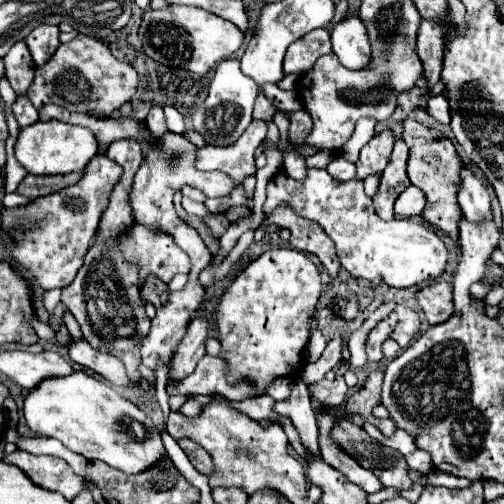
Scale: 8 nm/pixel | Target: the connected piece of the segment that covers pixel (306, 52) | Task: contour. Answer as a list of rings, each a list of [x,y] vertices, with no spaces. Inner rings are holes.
[[[314,29],[296,43],[292,43],[290,51],[284,57],[284,75],[308,73],[314,67],[316,59],[328,53],[332,53],[330,33],[326,29]]]

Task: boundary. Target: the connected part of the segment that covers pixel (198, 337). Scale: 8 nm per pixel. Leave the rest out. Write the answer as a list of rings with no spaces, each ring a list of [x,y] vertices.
[[[202,317],[194,319],[190,323],[184,339],[180,341],[176,351],[172,353],[174,359],[170,363],[168,381],[180,383],[196,369],[196,363],[206,355],[204,339],[210,335],[210,329],[212,329],[212,323],[208,319],[202,319]]]

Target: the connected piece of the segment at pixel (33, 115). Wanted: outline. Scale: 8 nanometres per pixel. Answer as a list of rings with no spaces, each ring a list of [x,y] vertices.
[[[26,95],[16,99],[12,111],[14,111],[14,117],[16,117],[16,121],[18,121],[20,127],[28,127],[28,125],[32,125],[32,123],[38,121],[38,111],[34,109],[34,105],[30,103],[30,99]]]

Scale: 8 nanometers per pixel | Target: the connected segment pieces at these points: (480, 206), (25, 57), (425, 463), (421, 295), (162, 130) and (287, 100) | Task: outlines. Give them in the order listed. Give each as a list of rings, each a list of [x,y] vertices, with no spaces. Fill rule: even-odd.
[[[468,165],[460,171],[458,205],[470,221],[482,221],[492,213],[488,187],[474,175],[474,171]]]
[[[18,41],[12,47],[12,51],[8,51],[8,55],[4,57],[4,65],[6,65],[6,79],[12,85],[12,89],[16,91],[16,95],[24,95],[24,91],[28,91],[34,79],[36,69],[24,41]]]
[[[416,449],[414,453],[406,455],[406,463],[410,469],[416,469],[416,471],[422,471],[422,473],[430,473],[432,471],[432,463],[430,463],[430,455]]]
[[[438,279],[430,283],[426,289],[416,293],[416,299],[426,313],[426,319],[430,325],[446,323],[454,313],[454,301],[452,301],[452,285]]]
[[[152,107],[146,121],[148,121],[148,129],[150,129],[150,133],[152,133],[154,139],[162,139],[162,137],[168,133],[162,107]]]
[[[268,83],[268,85],[262,85],[262,89],[264,89],[264,95],[282,111],[300,111],[304,107],[300,95],[290,95],[288,91],[278,89],[278,85]]]

